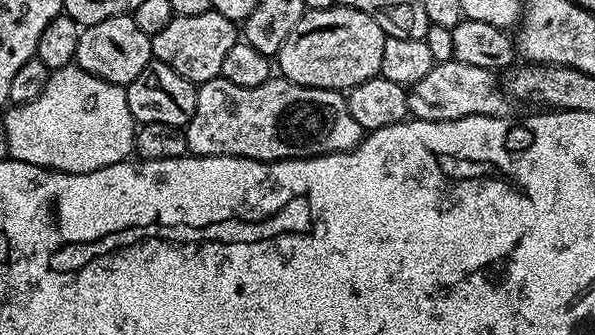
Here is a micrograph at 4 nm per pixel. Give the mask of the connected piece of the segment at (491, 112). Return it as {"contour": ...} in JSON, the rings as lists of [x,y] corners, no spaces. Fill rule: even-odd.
{"contour":[[[446,59],[438,60],[408,90],[409,111],[418,121],[454,121],[471,115],[484,117],[503,117],[510,111],[511,101],[503,92],[502,86],[495,78],[494,70],[483,67],[471,67],[471,63],[463,63]]]}

